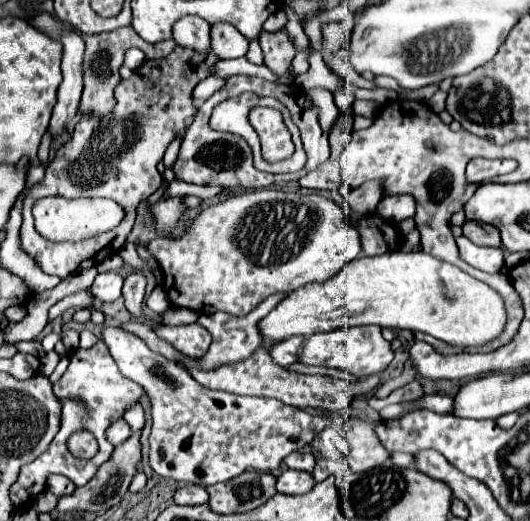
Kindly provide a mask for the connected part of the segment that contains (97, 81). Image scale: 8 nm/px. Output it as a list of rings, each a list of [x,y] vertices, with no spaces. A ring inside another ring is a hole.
[[[118,28],[114,32],[96,34],[96,36],[84,36],[86,52],[84,52],[84,92],[80,100],[82,114],[108,114],[114,108],[114,86],[120,82],[118,68],[124,62],[126,50],[134,46],[152,46],[144,42],[132,28]]]

